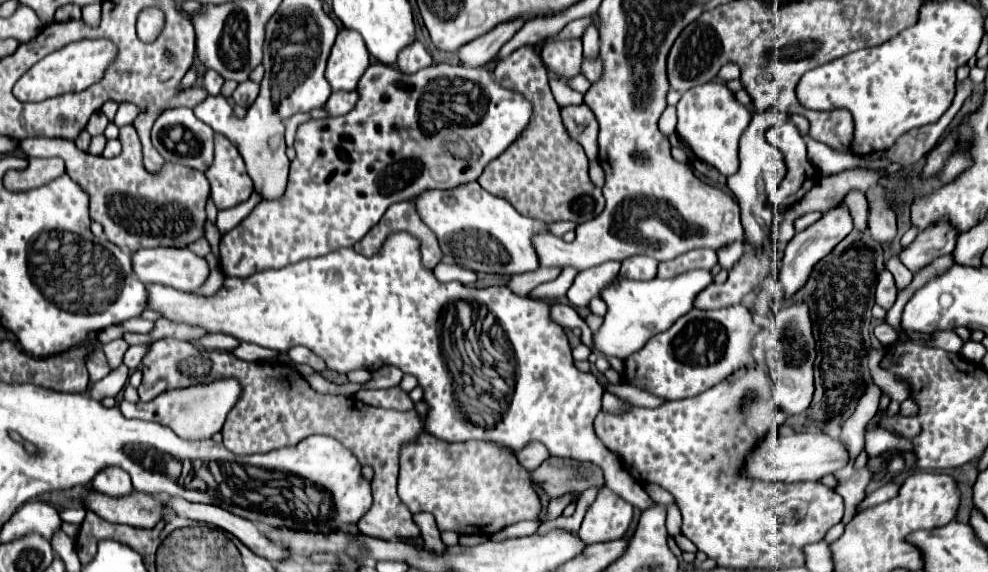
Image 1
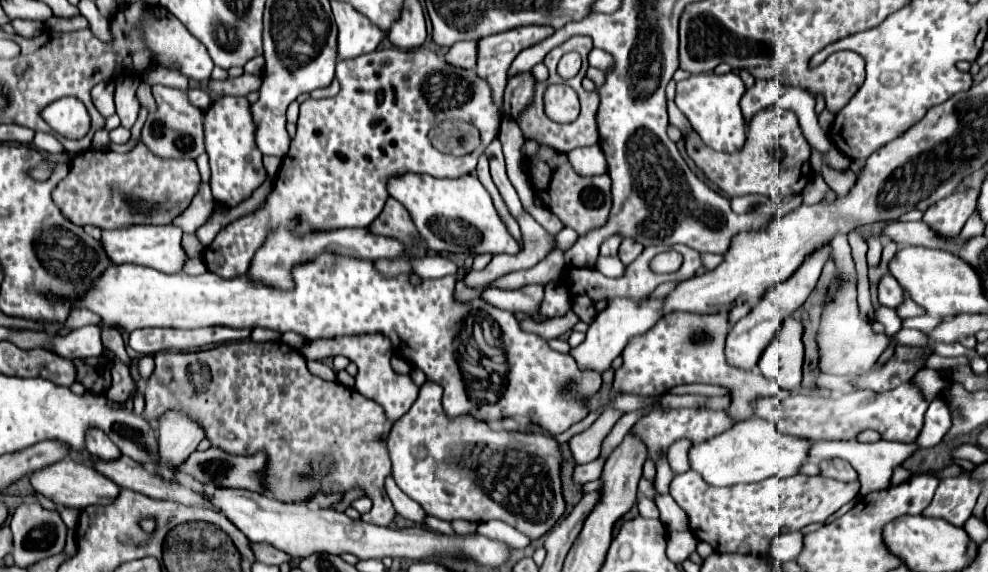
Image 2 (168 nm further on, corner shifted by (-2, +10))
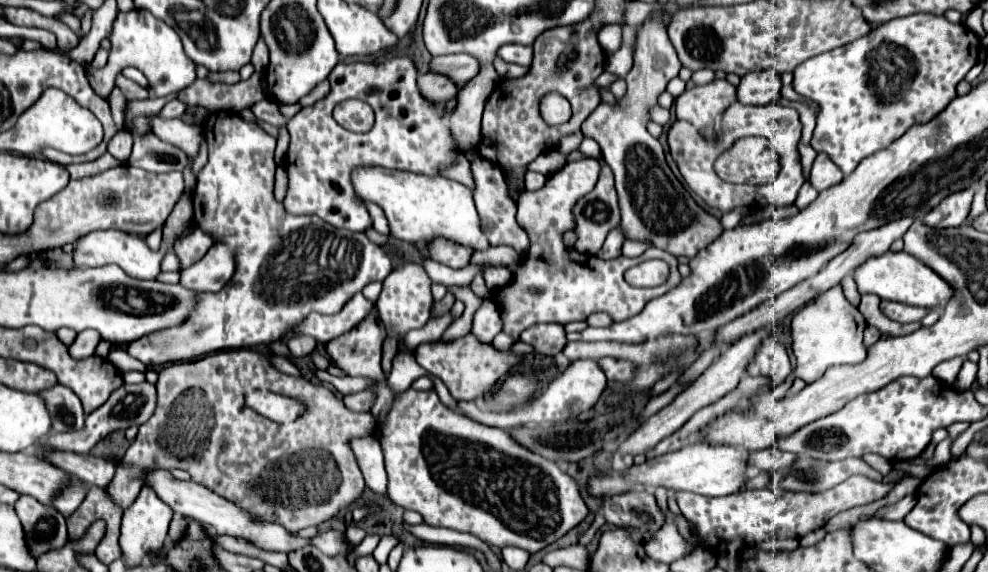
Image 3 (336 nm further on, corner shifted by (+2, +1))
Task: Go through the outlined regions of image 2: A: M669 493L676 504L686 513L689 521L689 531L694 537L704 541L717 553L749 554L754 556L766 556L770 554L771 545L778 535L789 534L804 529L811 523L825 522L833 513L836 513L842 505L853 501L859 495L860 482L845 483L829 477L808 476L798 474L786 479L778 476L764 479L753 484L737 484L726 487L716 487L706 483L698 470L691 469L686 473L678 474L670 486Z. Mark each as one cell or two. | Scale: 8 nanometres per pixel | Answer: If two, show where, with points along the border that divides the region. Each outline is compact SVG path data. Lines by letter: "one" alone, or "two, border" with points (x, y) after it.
A: one

